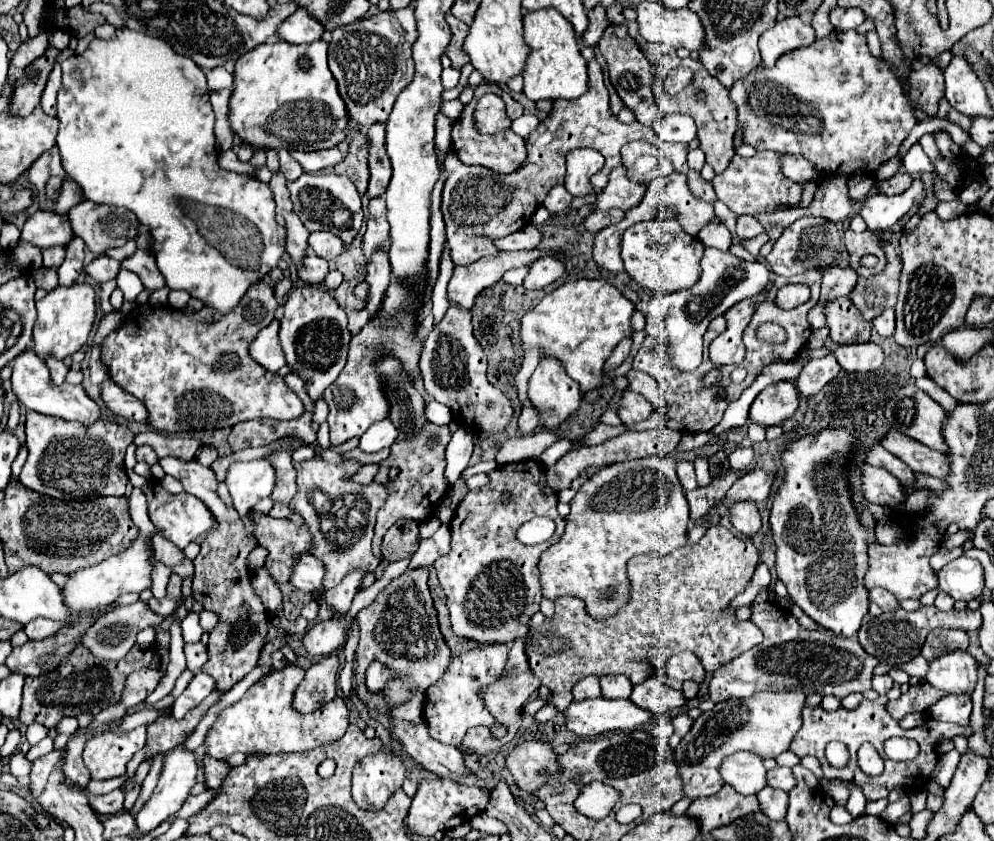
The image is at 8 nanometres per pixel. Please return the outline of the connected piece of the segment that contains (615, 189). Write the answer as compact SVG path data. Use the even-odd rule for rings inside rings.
M620 165L610 173L610 181L606 189L598 195L596 209L612 209L618 207L622 211L638 205L646 193L646 185L638 181L630 181L626 177L626 167Z

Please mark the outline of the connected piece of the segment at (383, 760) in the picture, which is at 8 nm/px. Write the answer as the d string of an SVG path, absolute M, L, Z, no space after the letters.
M380 749L378 753L366 755L354 767L354 771L352 771L352 797L362 809L382 809L384 803L388 801L388 797L402 785L404 777L406 777L404 759L400 755L396 755L394 751Z

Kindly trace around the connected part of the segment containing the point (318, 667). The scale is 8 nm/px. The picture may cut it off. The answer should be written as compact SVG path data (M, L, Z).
M342 643L342 649L336 649L330 657L322 657L306 671L306 677L294 697L296 711L312 713L336 697L336 677L340 669L340 651L344 651L344 645L346 643Z

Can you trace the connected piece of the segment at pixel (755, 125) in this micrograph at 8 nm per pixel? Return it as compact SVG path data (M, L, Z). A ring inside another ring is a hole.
M832 31L828 37L816 39L814 45L784 53L782 57L778 57L778 61L776 61L776 65L772 69L766 69L766 67L752 69L746 77L738 79L732 85L730 99L738 107L738 129L742 129L742 141L744 143L748 143L748 145L752 145L756 149L770 149L770 151L776 151L776 153L782 153L782 155L784 153L802 155L810 163L814 163L818 171L828 171L832 175L848 175L848 177L850 175L872 175L884 161L892 159L898 153L902 141L908 137L910 129L918 123L918 119L914 117L914 111L912 111L912 107L910 107L910 103L908 103L908 99L904 95L900 80L888 69L888 63L884 59L870 55L870 51L866 47L866 37L858 35L856 31L846 31L846 33Z

